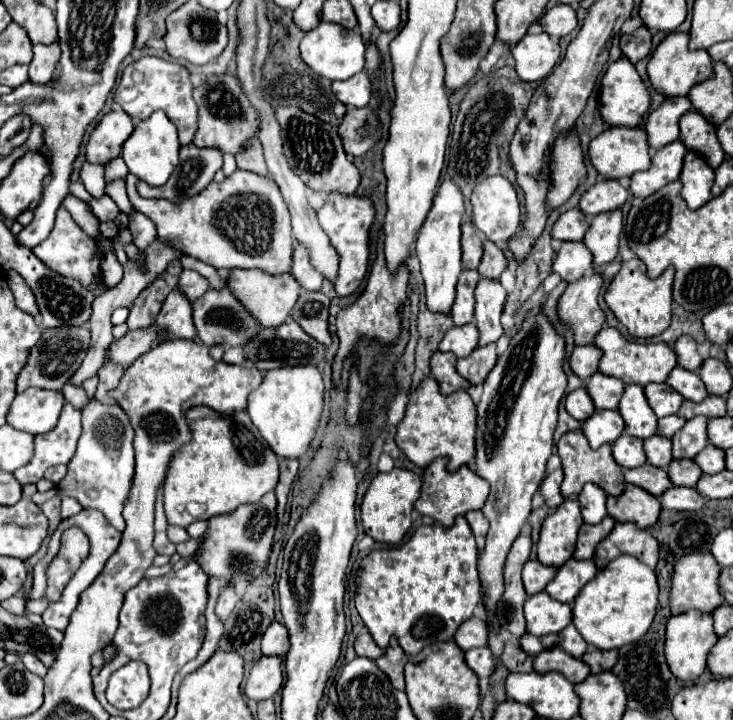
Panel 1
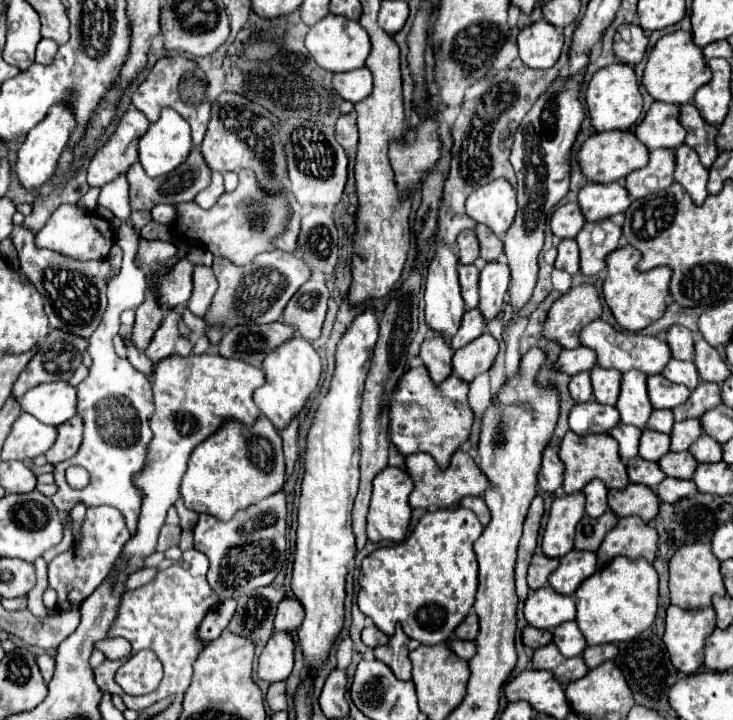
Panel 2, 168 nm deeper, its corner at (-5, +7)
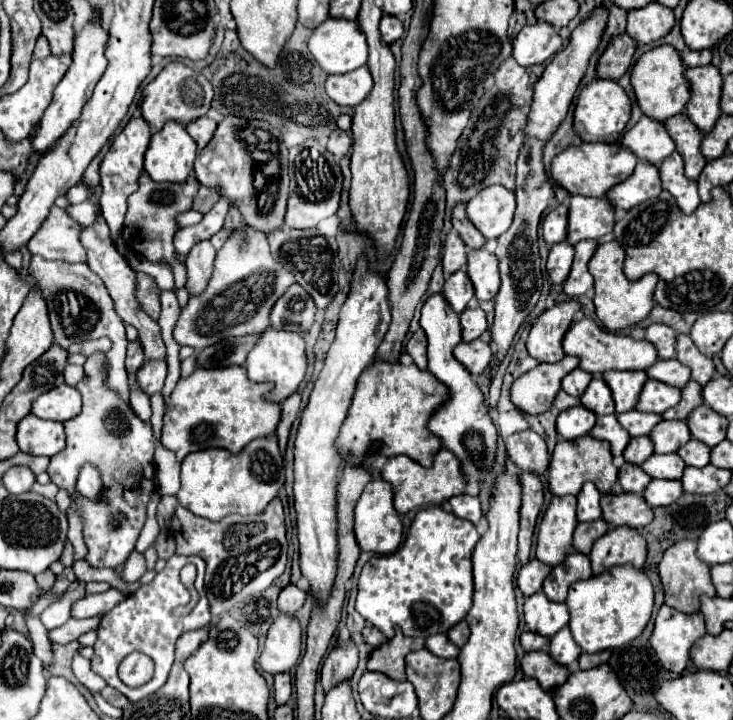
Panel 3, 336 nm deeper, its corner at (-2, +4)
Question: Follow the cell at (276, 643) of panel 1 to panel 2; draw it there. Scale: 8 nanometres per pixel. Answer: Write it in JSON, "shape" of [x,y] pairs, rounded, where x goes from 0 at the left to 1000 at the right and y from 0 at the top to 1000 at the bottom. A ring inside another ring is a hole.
{"shape":[[[389,829],[378,840],[378,854],[375,854],[375,874],[405,874],[413,863],[413,843],[402,829]]]}

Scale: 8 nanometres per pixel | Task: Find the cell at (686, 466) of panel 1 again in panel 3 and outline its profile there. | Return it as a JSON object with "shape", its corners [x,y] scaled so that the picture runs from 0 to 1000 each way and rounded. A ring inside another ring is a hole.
{"shape":[[[889,631],[879,644],[876,653],[889,664],[930,664],[936,644],[925,631]]]}

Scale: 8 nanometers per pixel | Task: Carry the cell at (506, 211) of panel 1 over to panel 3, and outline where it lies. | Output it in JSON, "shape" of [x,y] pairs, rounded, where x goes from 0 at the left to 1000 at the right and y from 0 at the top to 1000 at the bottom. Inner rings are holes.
{"shape":[[[679,256],[652,267],[652,272],[647,272],[647,278],[641,278],[636,286],[641,308],[663,331],[679,331],[682,325],[688,325],[698,311],[701,292],[704,292],[701,267]]]}

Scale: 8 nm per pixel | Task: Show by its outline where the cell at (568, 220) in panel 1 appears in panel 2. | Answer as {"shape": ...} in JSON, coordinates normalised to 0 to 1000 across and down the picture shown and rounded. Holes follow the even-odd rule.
{"shape":[[[771,282],[757,290],[749,313],[754,326],[760,326],[763,332],[776,332],[793,321],[793,315],[798,313],[798,304],[793,301],[793,290],[787,282]]]}

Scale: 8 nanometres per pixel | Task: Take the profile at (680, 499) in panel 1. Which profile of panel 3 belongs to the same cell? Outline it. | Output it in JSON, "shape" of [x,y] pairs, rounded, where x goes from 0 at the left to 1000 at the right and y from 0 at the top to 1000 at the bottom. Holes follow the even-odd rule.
{"shape":[[[889,667],[884,678],[879,681],[879,694],[895,706],[895,703],[914,703],[925,689],[930,689],[930,669],[928,667]]]}

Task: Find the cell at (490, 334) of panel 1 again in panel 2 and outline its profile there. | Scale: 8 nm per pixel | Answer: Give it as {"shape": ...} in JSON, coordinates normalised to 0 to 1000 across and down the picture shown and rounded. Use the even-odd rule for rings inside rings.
{"shape":[[[681,363],[662,365],[653,379],[653,415],[656,415],[653,429],[664,446],[683,432],[692,401],[694,401],[694,371]]]}

